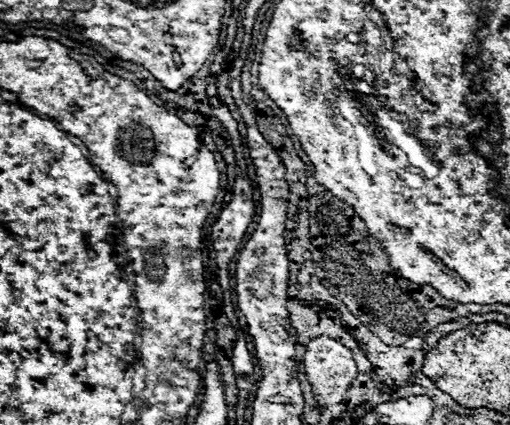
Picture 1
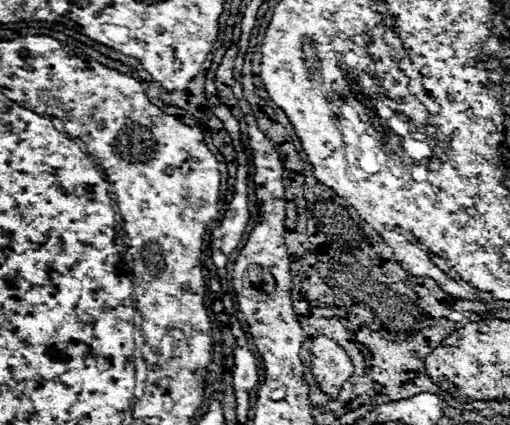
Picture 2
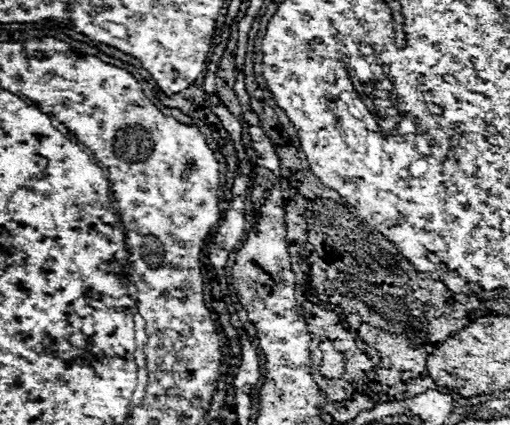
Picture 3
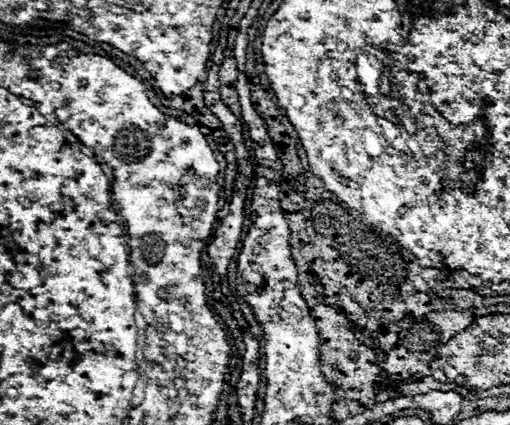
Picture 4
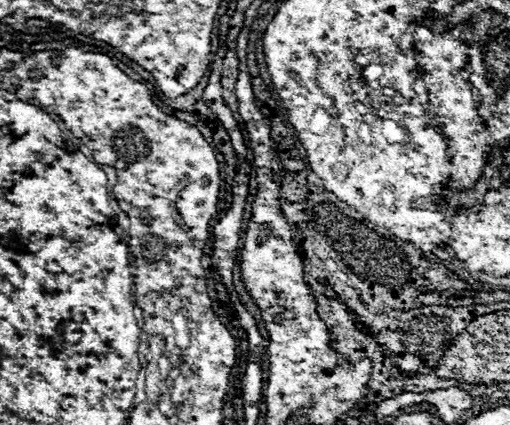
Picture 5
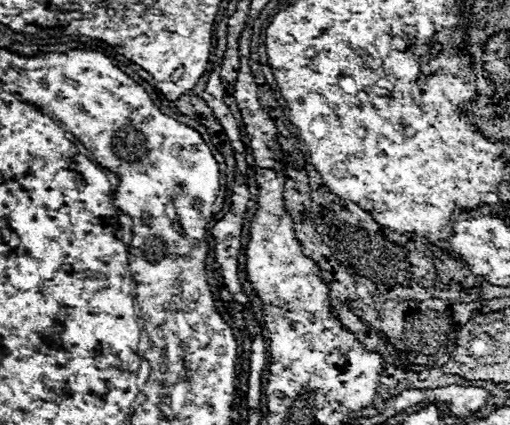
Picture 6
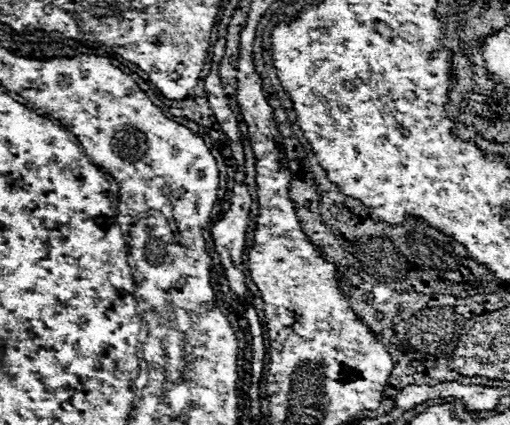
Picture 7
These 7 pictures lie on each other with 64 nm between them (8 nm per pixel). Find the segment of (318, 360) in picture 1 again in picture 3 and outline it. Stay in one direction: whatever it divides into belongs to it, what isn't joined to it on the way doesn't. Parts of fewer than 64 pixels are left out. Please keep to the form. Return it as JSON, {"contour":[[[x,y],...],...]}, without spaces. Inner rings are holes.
{"contour":[[[322,338],[320,342],[322,350],[322,364],[318,366],[320,374],[330,380],[340,380],[344,376],[344,356],[334,348],[334,344],[328,338]]]}

